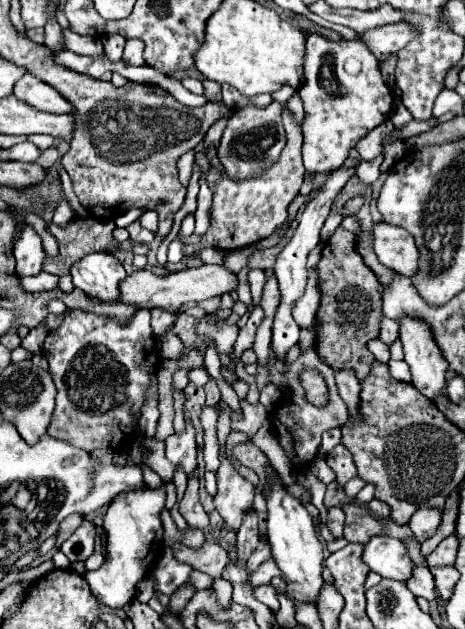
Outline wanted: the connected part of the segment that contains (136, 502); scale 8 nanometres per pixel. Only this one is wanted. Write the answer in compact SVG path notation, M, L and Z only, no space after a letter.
M140 489L140 491L126 491L120 493L108 507L102 527L108 537L108 561L106 561L106 575L84 575L84 579L90 585L92 595L100 599L100 603L122 609L126 603L130 603L136 595L136 583L152 569L152 565L158 561L162 553L162 521L160 511L166 503L166 491L160 489Z

